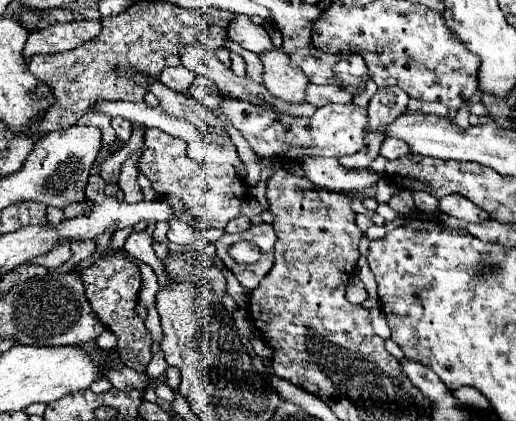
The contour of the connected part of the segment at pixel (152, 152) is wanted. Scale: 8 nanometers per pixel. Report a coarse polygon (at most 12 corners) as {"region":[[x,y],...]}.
{"region":[[147,128],[139,172],[177,196],[195,230],[225,228],[247,196],[229,164],[187,158]]}

